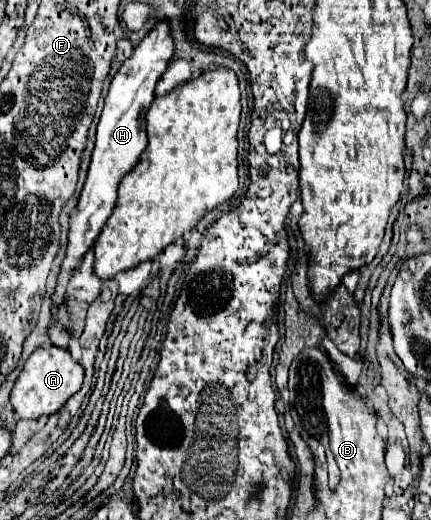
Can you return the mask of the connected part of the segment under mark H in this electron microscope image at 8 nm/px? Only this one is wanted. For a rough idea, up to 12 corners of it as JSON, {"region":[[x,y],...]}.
{"region":[[165,18],[111,80],[55,306],[147,144],[175,52]]}

